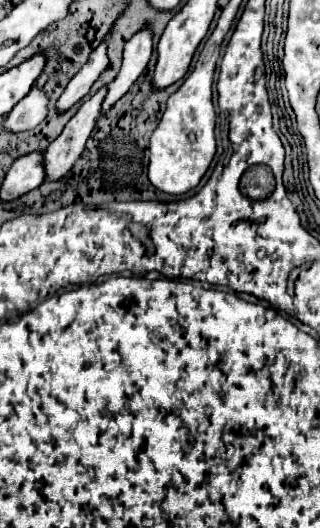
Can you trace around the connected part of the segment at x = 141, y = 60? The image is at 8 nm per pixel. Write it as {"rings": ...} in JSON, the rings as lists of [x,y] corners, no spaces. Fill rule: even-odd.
{"rings":[[[143,28],[137,32],[123,50],[123,64],[113,82],[107,84],[107,94],[101,106],[101,116],[109,112],[109,108],[133,86],[133,82],[143,74],[147,62],[151,58],[151,30]]]}

